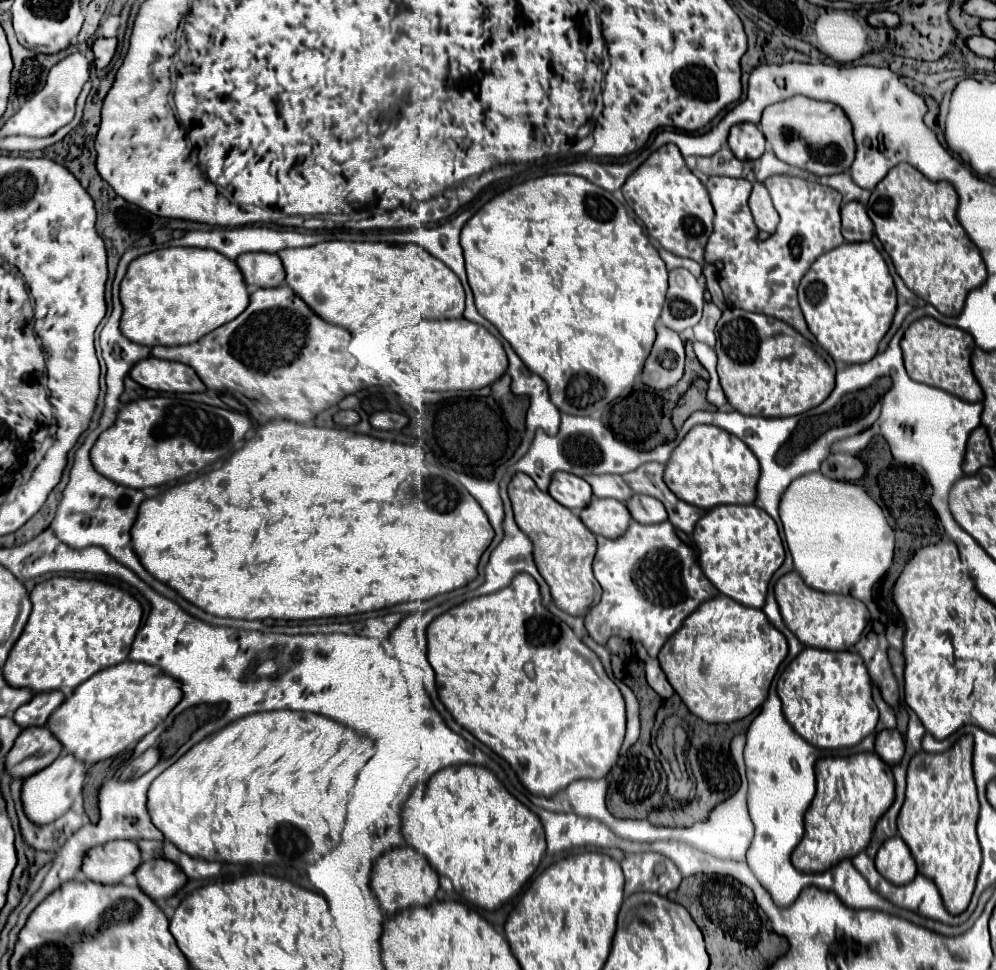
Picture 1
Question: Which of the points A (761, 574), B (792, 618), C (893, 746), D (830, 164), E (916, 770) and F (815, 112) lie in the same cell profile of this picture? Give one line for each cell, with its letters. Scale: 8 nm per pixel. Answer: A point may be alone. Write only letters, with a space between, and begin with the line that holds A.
A
B
C
D F
E

